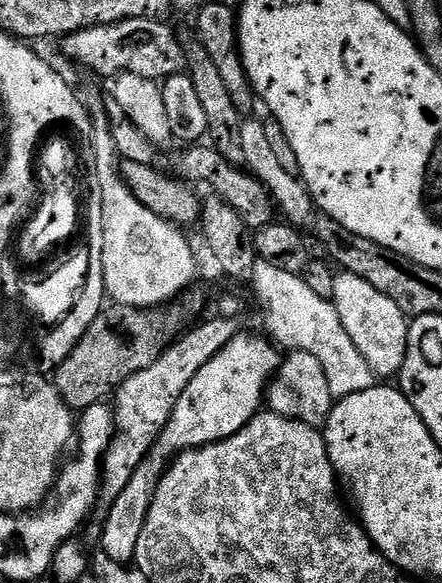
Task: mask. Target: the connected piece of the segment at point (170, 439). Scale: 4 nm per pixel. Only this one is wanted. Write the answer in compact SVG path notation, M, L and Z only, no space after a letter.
M235 335L219 353L206 361L206 365L202 365L202 369L198 369L198 373L194 373L194 381L190 381L182 397L178 397L178 405L174 405L174 413L170 413L166 429L162 429L142 465L134 469L134 477L130 477L126 489L118 493L118 501L106 508L105 515L108 516L100 531L99 548L104 555L119 563L131 564L136 557L138 537L142 537L154 493L168 470L168 464L183 451L234 437L261 410L268 384L282 362L281 352L274 346L273 340L261 335Z

